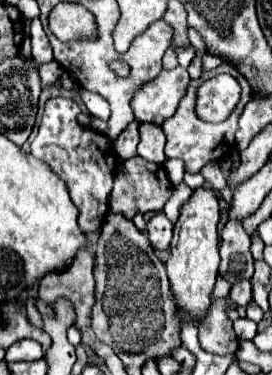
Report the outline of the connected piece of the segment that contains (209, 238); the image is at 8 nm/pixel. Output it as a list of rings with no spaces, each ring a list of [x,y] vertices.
[[[198,187],[192,191],[192,197],[182,205],[180,217],[174,225],[174,237],[170,245],[170,259],[166,261],[168,279],[178,307],[184,307],[196,321],[204,317],[210,307],[210,293],[214,289],[218,273],[218,221],[220,207],[218,195],[214,189]]]

